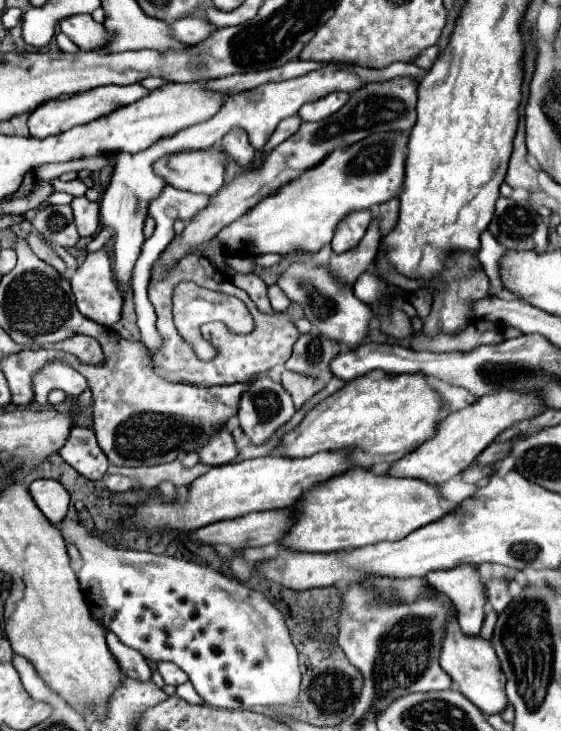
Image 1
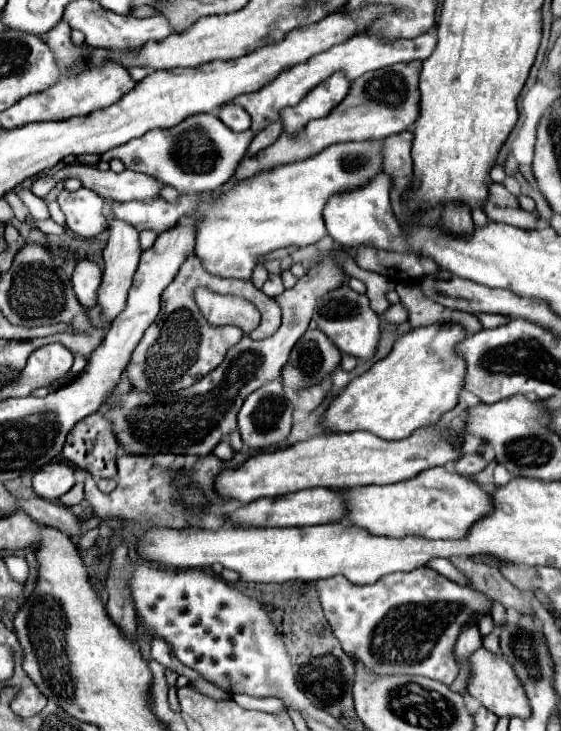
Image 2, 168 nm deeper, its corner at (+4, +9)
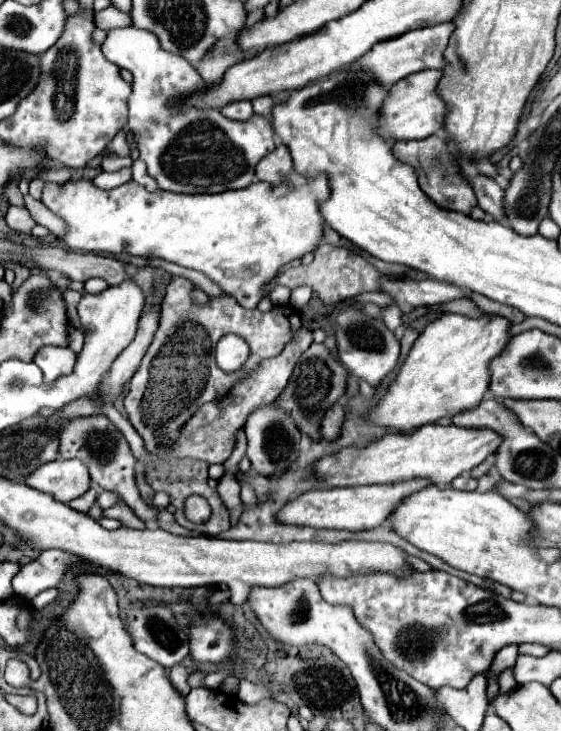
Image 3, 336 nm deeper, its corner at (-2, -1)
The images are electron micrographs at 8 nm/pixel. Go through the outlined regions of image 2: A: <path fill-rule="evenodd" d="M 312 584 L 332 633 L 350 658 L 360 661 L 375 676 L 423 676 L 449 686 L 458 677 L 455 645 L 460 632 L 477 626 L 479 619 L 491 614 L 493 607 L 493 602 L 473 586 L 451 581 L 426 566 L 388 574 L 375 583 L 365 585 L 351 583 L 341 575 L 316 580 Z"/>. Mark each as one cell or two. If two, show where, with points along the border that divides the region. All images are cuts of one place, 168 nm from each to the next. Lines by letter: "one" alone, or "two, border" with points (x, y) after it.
A: one

